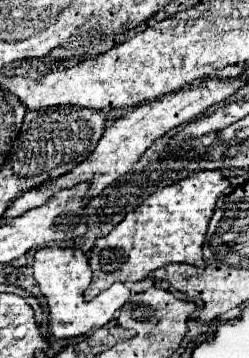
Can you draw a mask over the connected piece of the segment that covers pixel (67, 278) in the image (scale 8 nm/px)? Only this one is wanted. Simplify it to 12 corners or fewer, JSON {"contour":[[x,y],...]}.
{"contour":[[40,248],[34,278],[52,336],[80,328],[92,271],[78,248]]}

